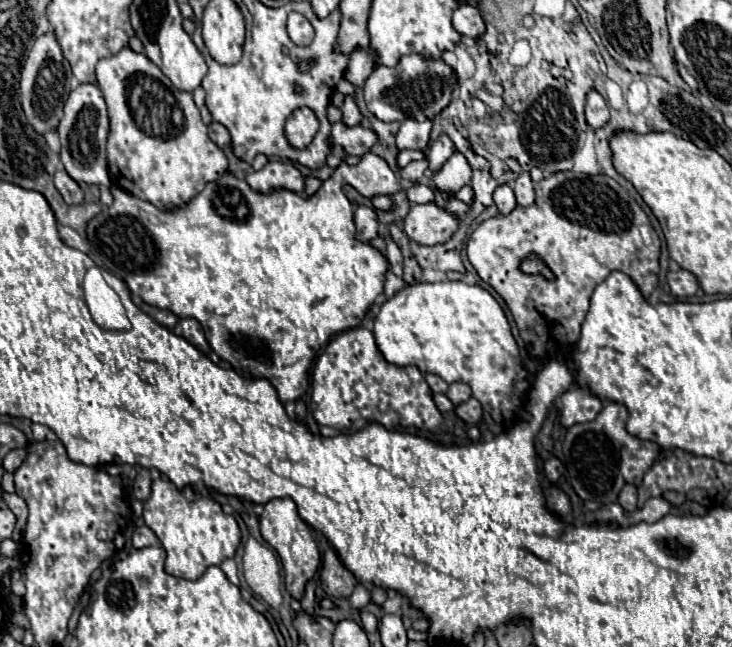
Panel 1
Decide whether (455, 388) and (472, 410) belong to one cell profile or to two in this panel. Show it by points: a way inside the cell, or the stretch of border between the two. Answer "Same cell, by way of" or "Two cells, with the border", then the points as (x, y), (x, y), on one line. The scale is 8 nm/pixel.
Two cells, with the border (455, 407), (458, 407), (458, 405), (462, 405), (462, 403), (466, 403), (466, 401), (468, 399), (471, 399), (473, 396)

